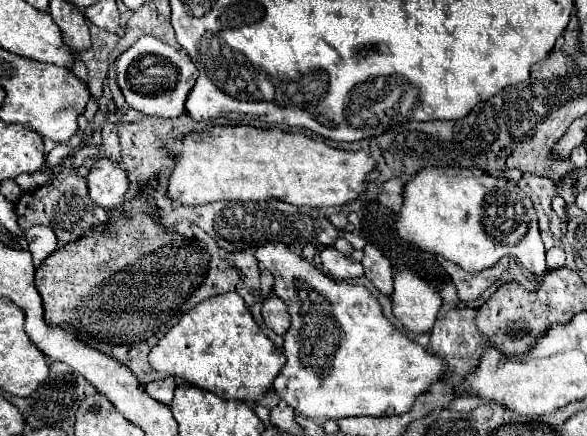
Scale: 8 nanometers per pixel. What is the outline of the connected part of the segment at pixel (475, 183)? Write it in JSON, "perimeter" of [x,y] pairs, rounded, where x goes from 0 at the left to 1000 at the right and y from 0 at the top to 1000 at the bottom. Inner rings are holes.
{"perimeter":[[[724,383],[724,392],[710,392],[687,429],[687,466],[670,511],[687,553],[738,585],[755,585],[799,626],[833,617],[853,589],[881,594],[915,635],[932,622],[905,456],[881,420],[867,411],[850,415],[813,383]]]}

